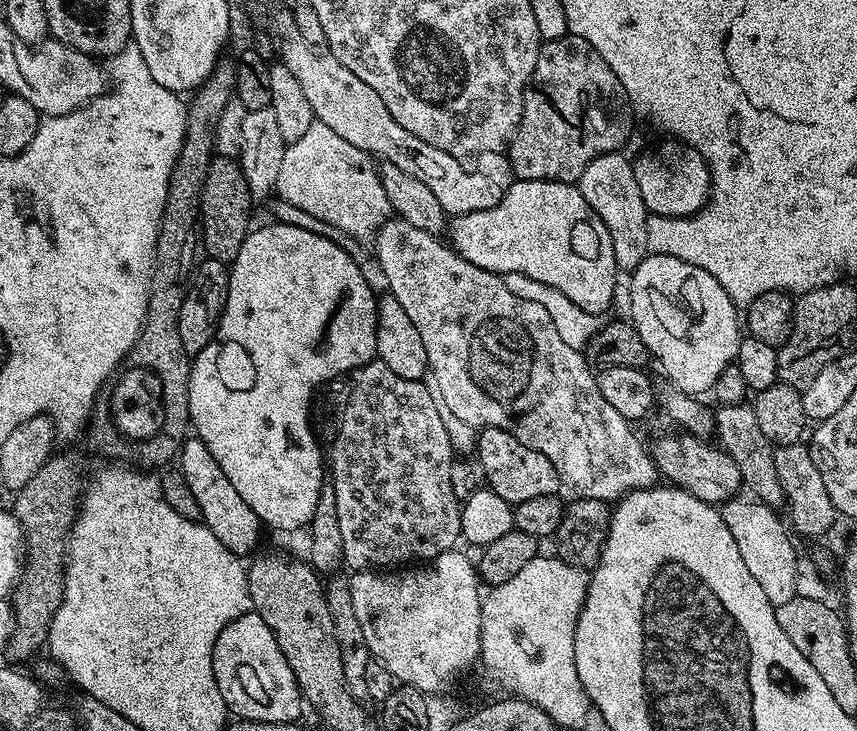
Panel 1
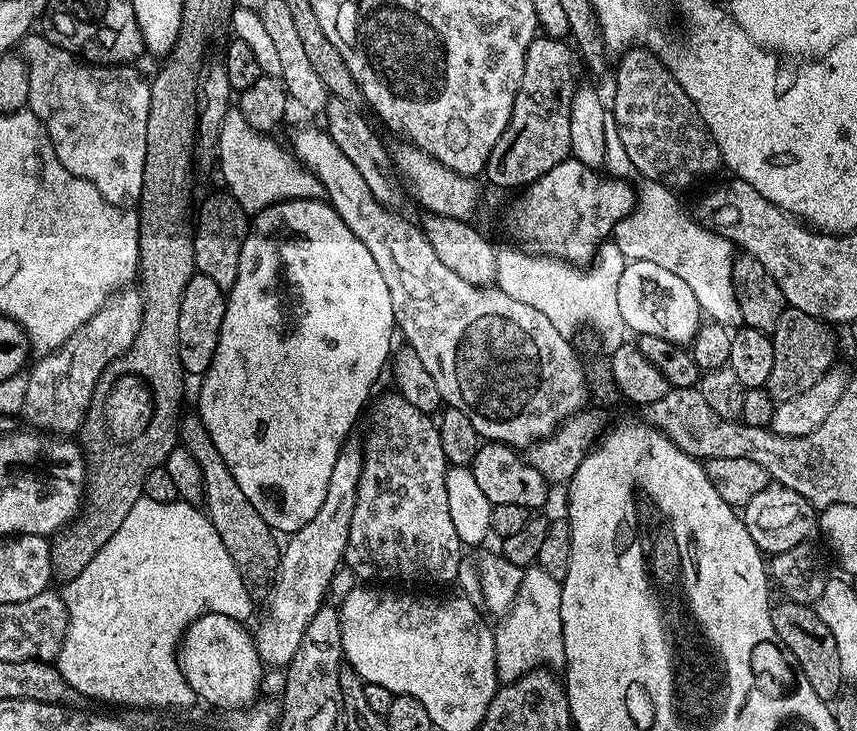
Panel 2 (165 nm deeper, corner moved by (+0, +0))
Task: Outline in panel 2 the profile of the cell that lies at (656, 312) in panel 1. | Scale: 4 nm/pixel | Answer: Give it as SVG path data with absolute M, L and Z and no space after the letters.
M632 258L625 264L628 265L620 268L618 281L618 307L625 329L640 336L666 338L681 346L691 345L702 327L702 313L694 290L678 274L670 274L670 270L654 262L638 262Z

